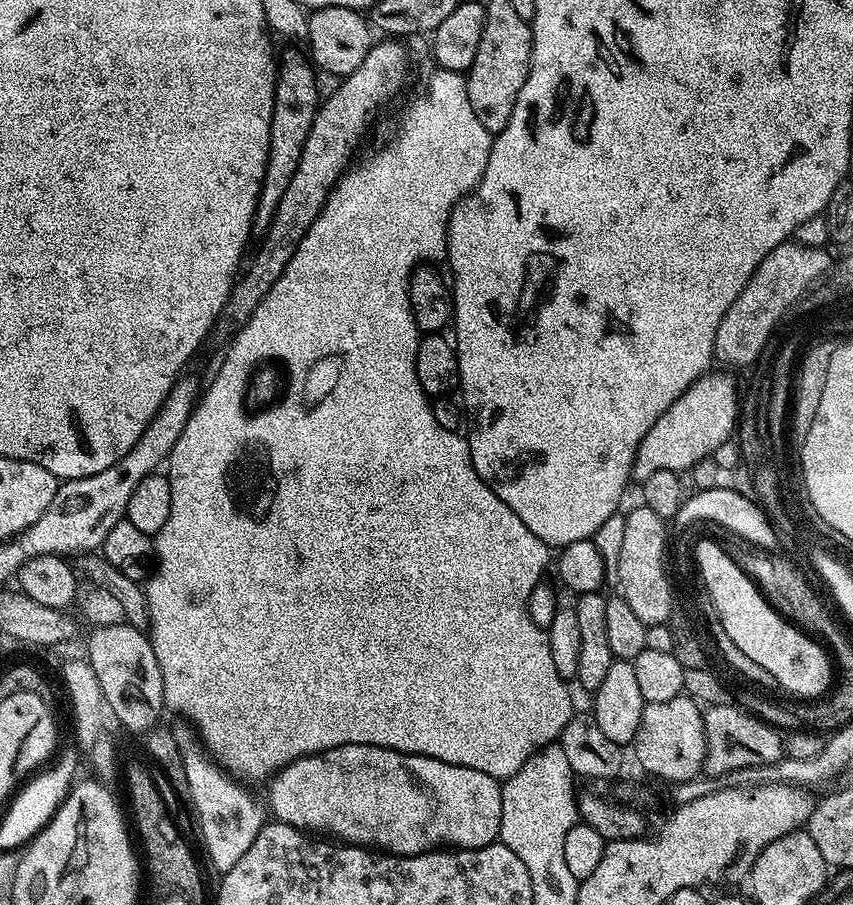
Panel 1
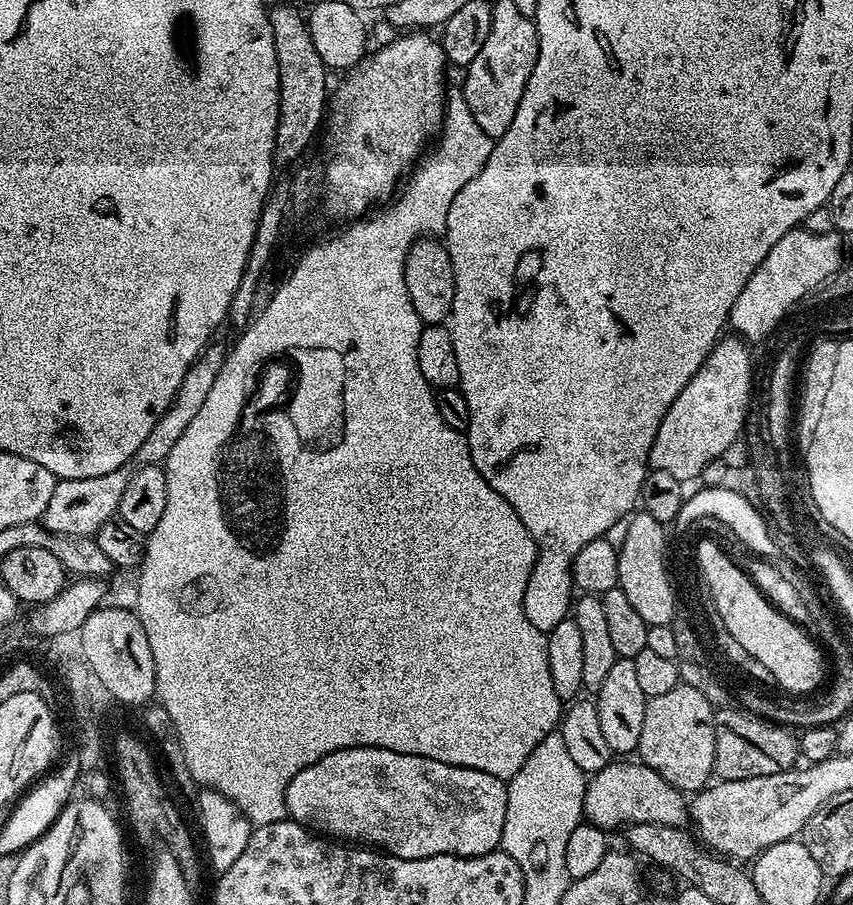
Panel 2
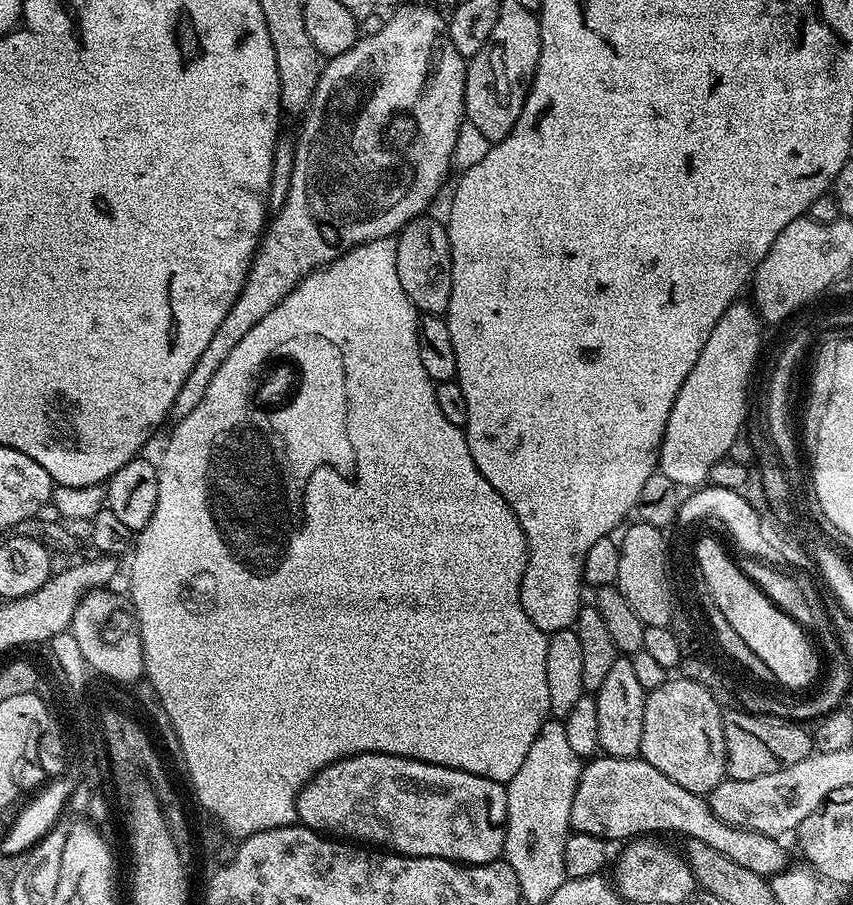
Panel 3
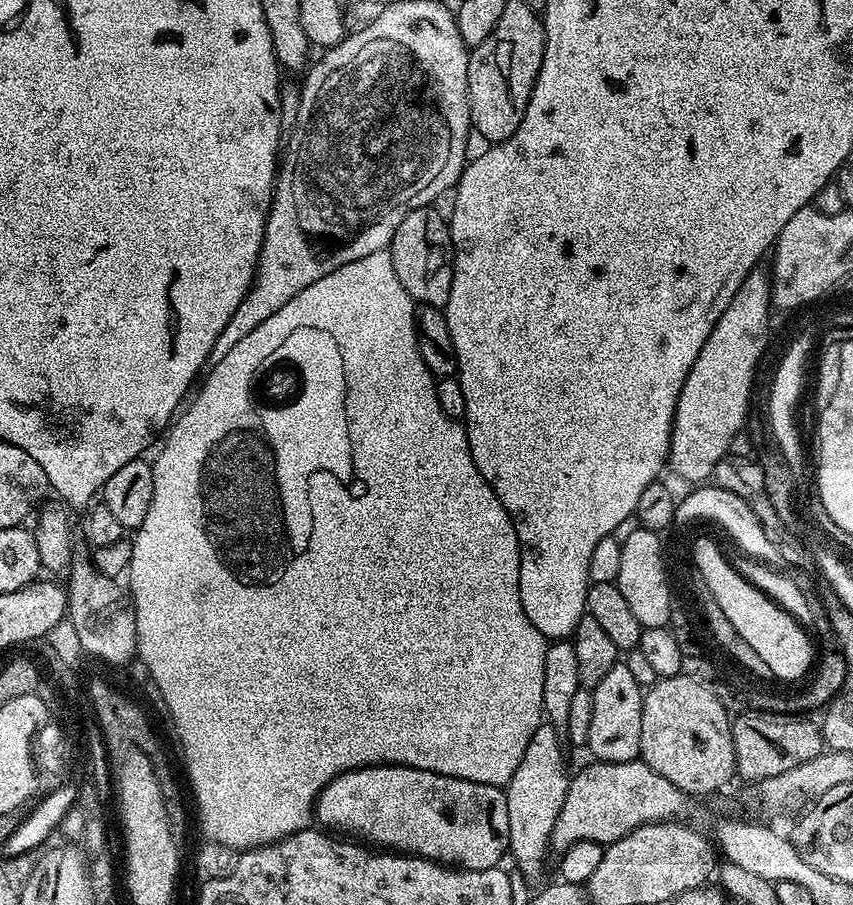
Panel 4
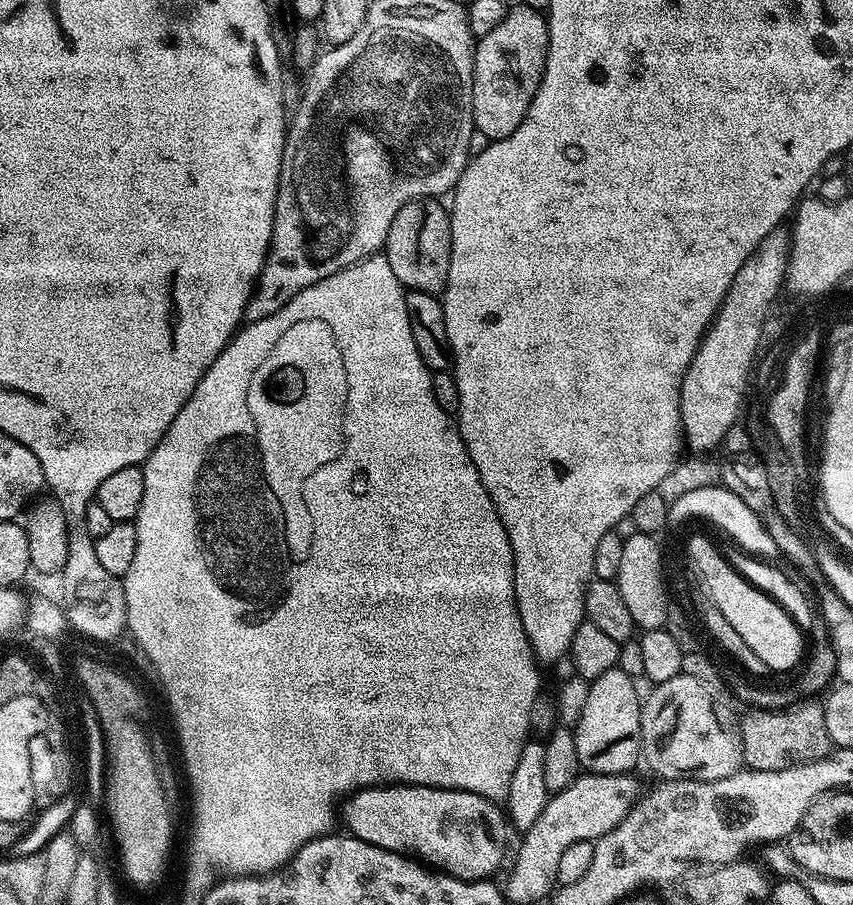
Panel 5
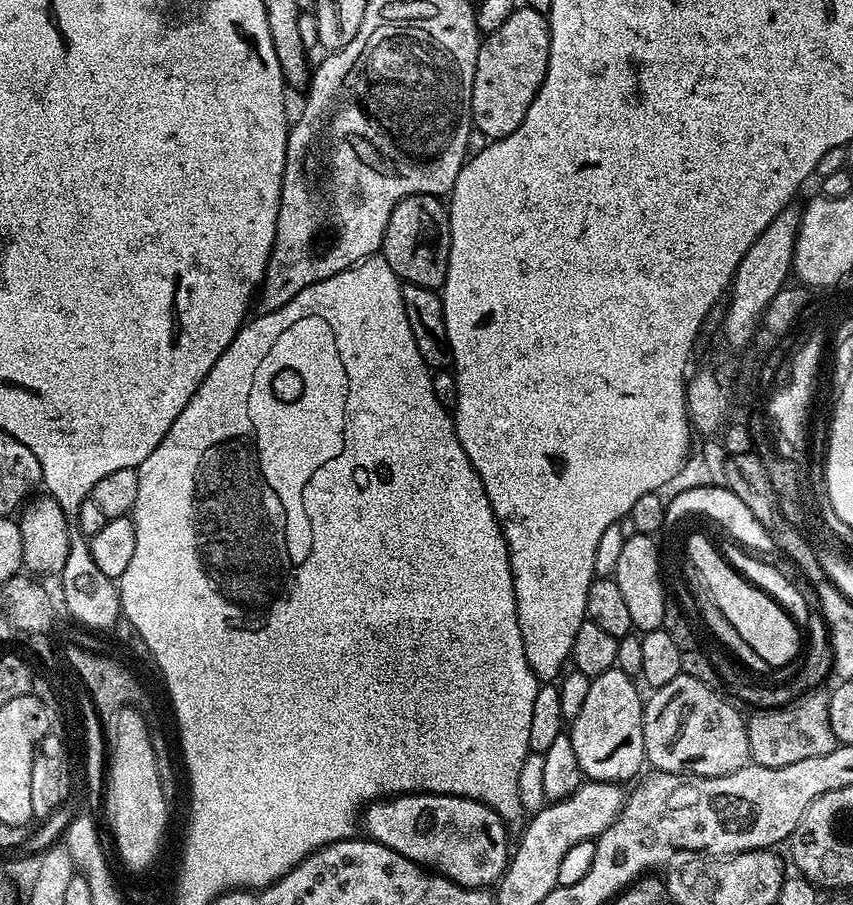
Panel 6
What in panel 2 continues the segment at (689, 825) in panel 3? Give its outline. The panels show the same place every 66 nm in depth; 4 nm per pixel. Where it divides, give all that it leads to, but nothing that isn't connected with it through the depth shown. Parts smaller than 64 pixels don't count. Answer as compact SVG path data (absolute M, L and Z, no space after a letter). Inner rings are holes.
M613 760L589 777L583 810L585 819L607 832L613 831L612 828L624 828L634 823L679 827L685 825L688 820L688 806L683 793L670 786L657 771L650 770L642 762L634 762Z

